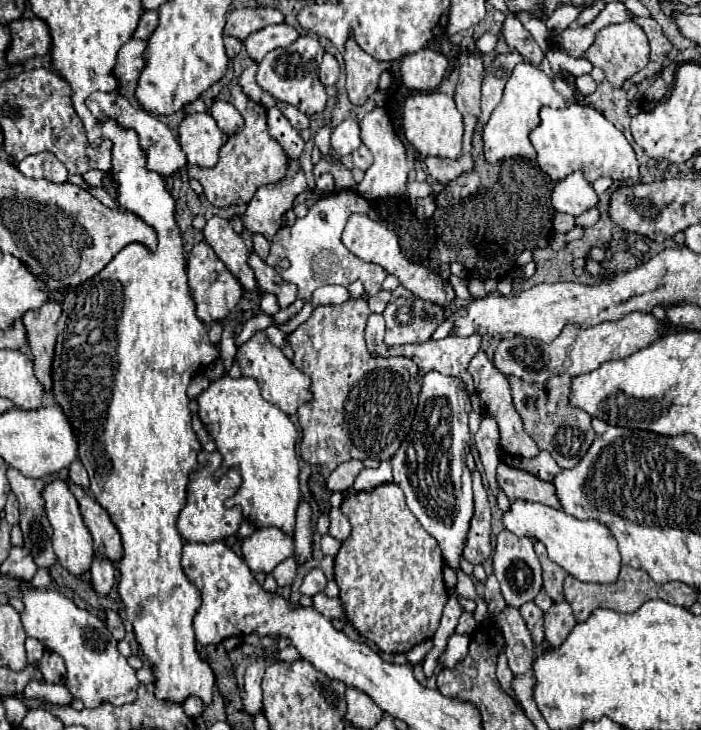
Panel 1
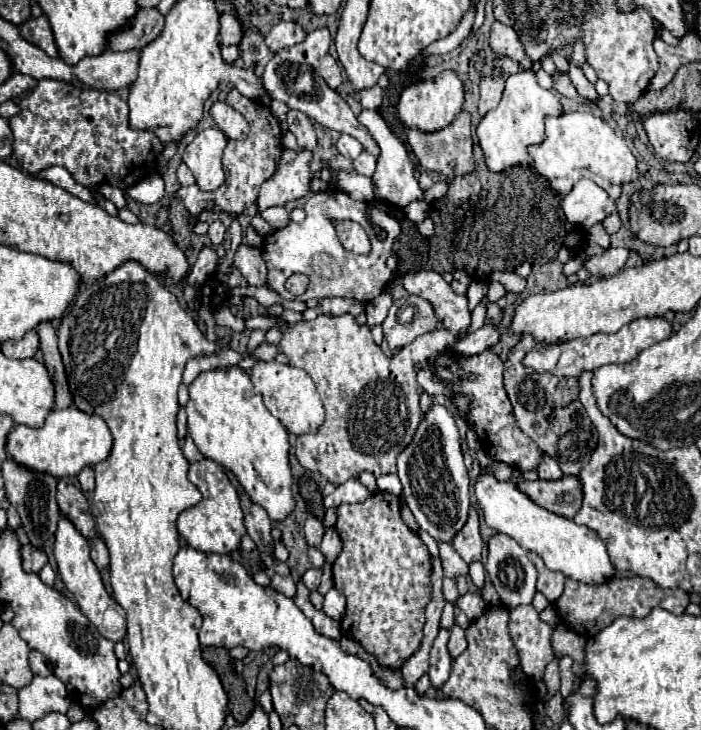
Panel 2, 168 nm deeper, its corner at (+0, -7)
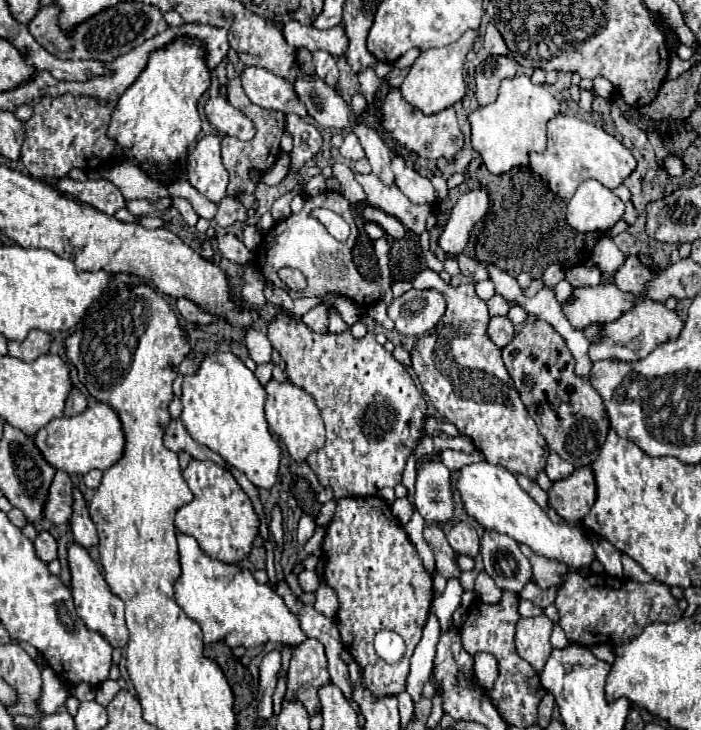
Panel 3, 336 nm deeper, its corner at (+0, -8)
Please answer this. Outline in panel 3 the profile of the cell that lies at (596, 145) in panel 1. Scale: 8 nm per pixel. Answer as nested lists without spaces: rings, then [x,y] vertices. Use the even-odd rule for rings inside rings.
[[[554,116],[548,122],[548,148],[542,154],[530,154],[530,168],[550,186],[554,194],[570,200],[584,180],[598,180],[606,188],[618,188],[636,168],[636,160],[628,148],[622,146],[612,134],[594,122],[576,116]]]

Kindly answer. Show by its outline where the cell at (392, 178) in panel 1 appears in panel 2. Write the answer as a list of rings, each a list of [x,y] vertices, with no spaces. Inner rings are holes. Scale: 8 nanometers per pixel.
[[[362,109],[362,113],[358,115],[358,121],[372,133],[376,143],[380,145],[380,157],[378,157],[376,173],[372,177],[372,181],[374,181],[374,195],[378,199],[386,199],[386,201],[390,201],[390,203],[394,203],[398,207],[406,207],[412,201],[422,201],[424,191],[420,189],[418,179],[414,177],[414,163],[410,161],[406,147],[394,137],[394,133],[388,129],[388,125],[380,117],[380,113],[378,111],[370,111],[370,109]]]

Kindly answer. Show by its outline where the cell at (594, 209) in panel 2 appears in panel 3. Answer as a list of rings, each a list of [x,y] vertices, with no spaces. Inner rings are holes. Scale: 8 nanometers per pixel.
[[[586,180],[568,202],[566,220],[578,232],[596,232],[612,228],[624,212],[624,204],[610,188],[598,180]]]

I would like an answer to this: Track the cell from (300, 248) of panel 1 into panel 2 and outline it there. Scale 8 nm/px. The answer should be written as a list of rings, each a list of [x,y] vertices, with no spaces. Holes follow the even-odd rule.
[[[330,189],[330,191],[314,193],[304,203],[304,211],[306,211],[306,219],[302,223],[290,221],[286,227],[276,229],[264,237],[262,257],[268,265],[268,287],[280,293],[288,301],[292,299],[308,301],[308,299],[322,299],[322,297],[354,297],[360,303],[368,303],[374,297],[378,297],[388,285],[392,275],[392,271],[386,267],[386,259],[394,252],[394,241],[388,237],[384,239],[376,237],[372,223],[368,219],[368,205],[364,201],[354,201],[344,191]],[[344,219],[356,221],[364,227],[370,239],[368,255],[356,255],[342,247],[336,235],[334,221],[344,221]],[[292,273],[304,273],[310,277],[308,291],[300,297],[294,297],[284,289],[284,281]]]

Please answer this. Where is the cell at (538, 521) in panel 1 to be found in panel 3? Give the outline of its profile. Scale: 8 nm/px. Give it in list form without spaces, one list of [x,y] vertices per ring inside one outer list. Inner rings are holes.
[[[478,462],[464,466],[458,470],[456,480],[452,480],[454,488],[460,492],[464,500],[464,508],[470,516],[474,516],[486,530],[502,532],[514,538],[518,544],[526,544],[534,550],[534,554],[564,562],[570,570],[590,568],[596,560],[594,546],[586,532],[578,526],[566,522],[552,522],[542,510],[516,482],[514,474],[508,472],[504,466],[494,466],[490,462]]]

